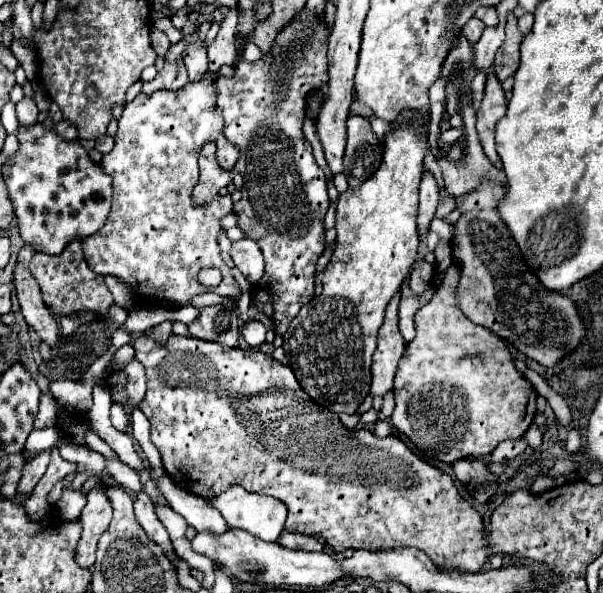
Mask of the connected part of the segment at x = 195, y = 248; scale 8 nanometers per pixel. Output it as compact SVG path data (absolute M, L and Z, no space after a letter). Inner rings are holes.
M216 73L188 83L178 91L156 91L152 95L138 93L134 101L124 105L124 113L118 119L118 131L114 135L114 149L100 161L104 173L112 177L112 209L102 229L82 239L86 263L98 275L114 275L130 287L140 303L186 307L192 297L214 291L240 301L240 287L234 281L230 267L222 261L218 235L222 231L220 219L234 209L230 195L218 197L210 207L194 207L190 195L198 183L198 155L204 143L224 139L224 119L216 107ZM202 267L218 267L222 271L222 283L214 289L196 281Z

